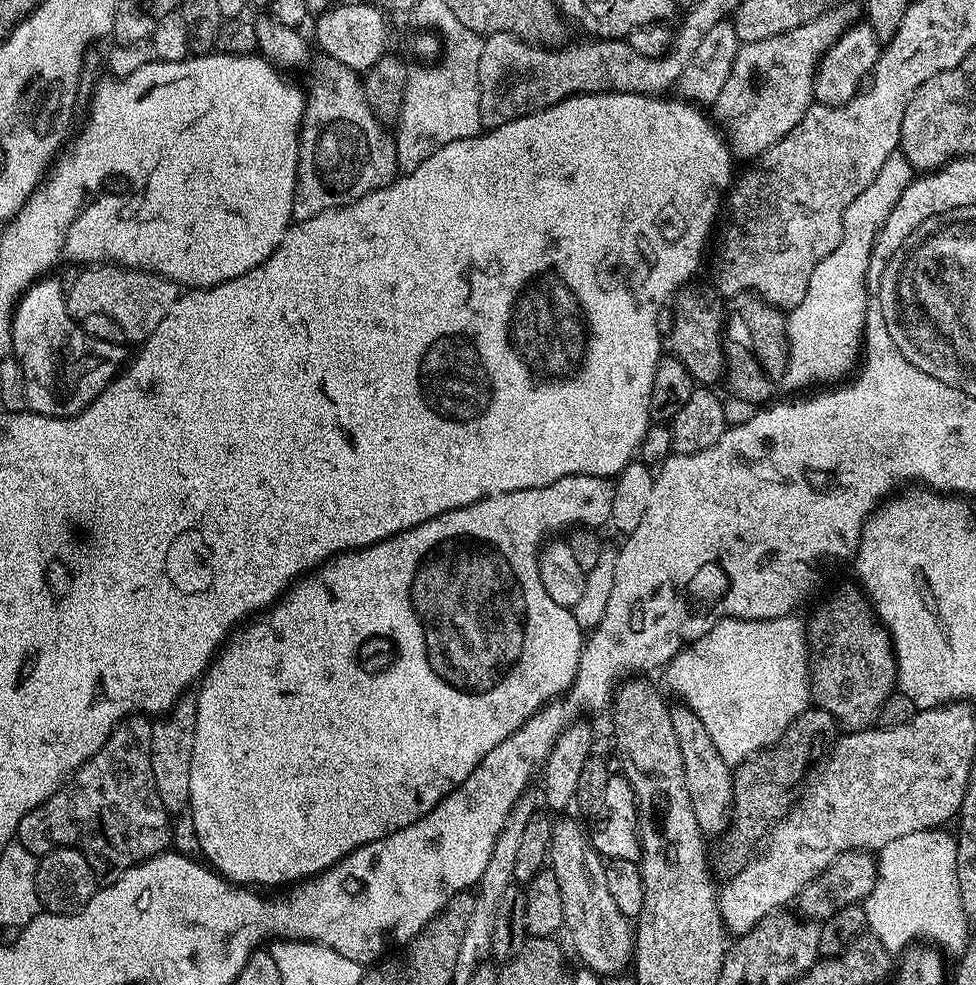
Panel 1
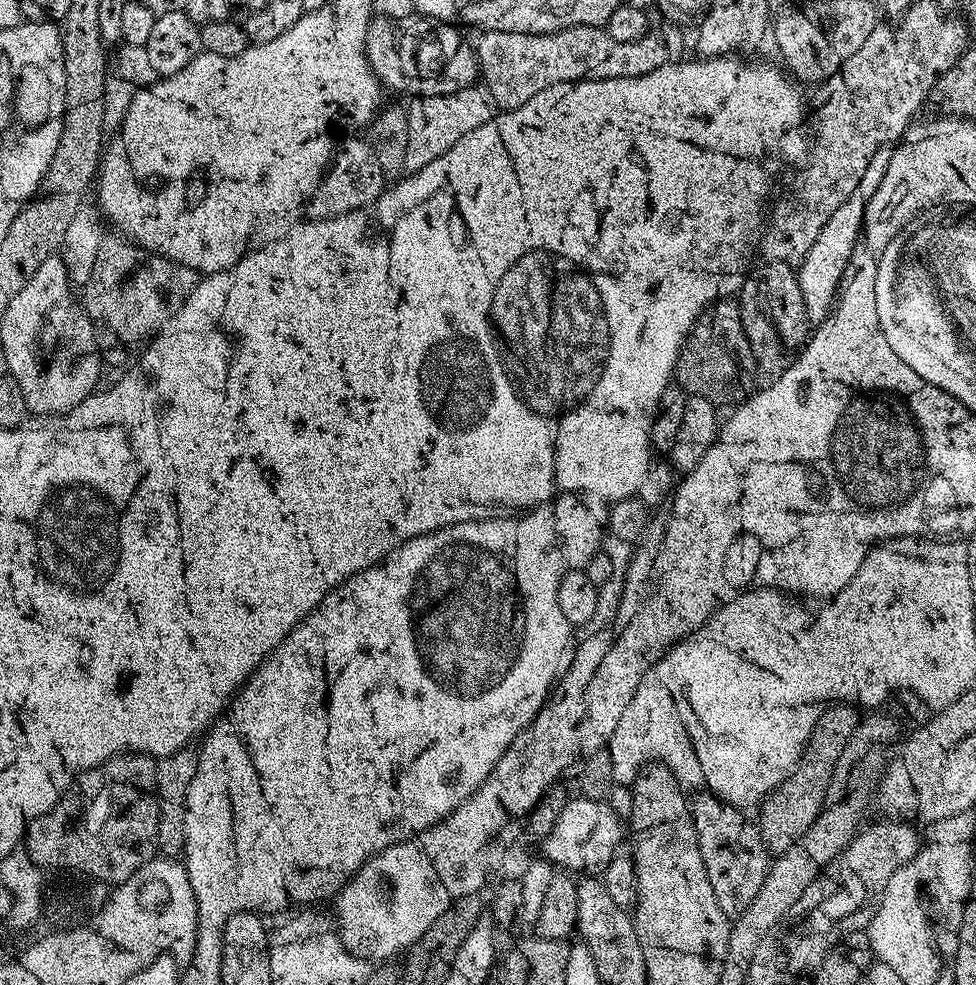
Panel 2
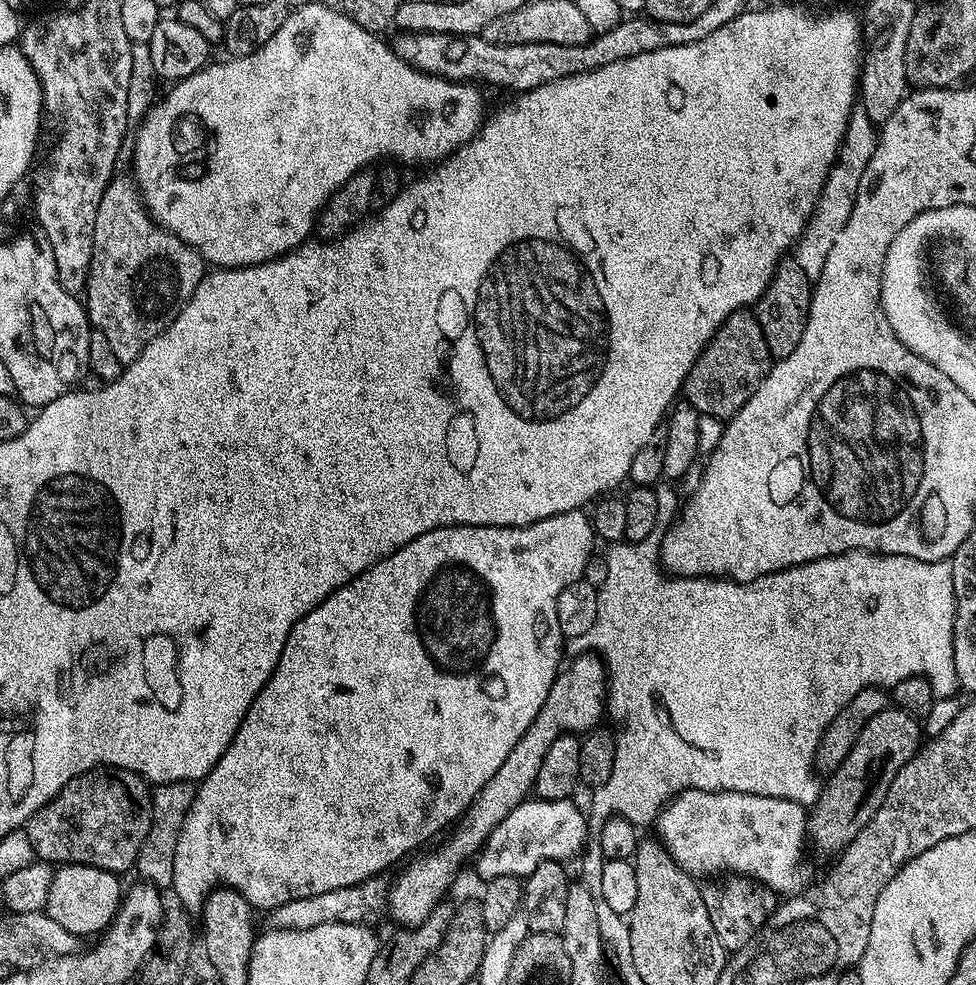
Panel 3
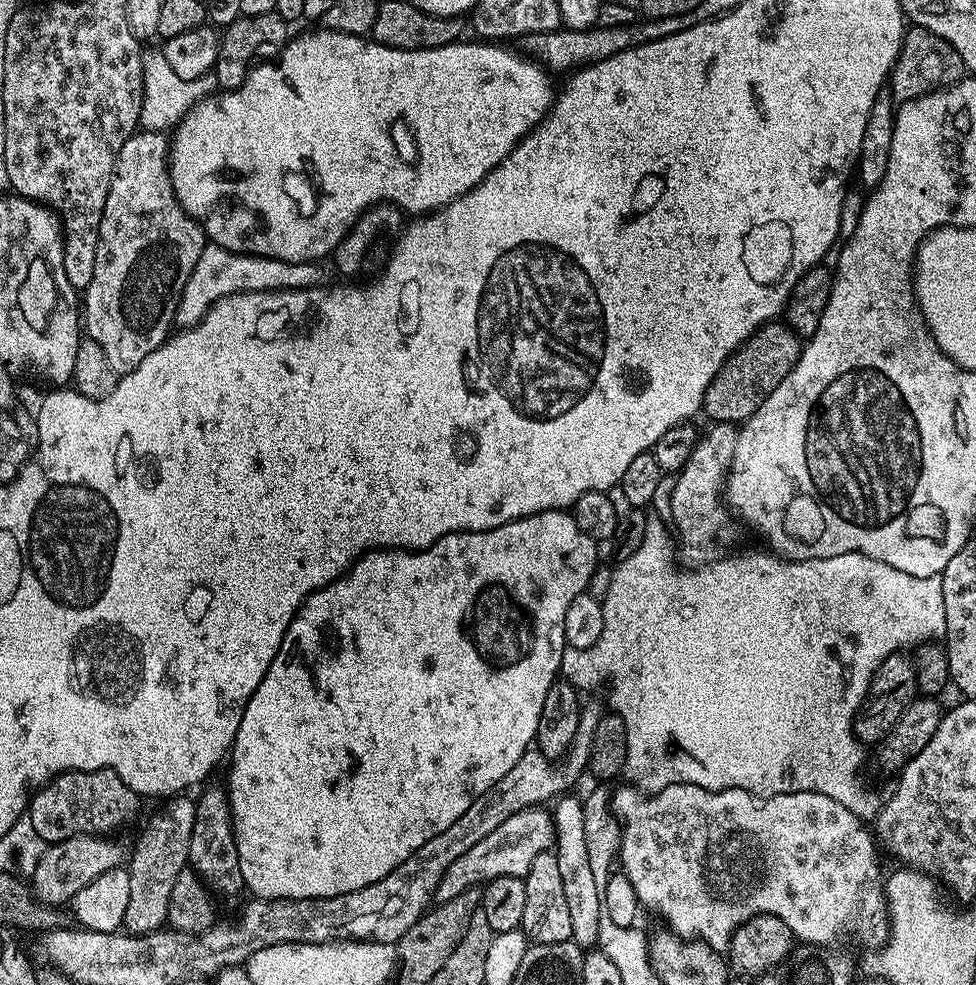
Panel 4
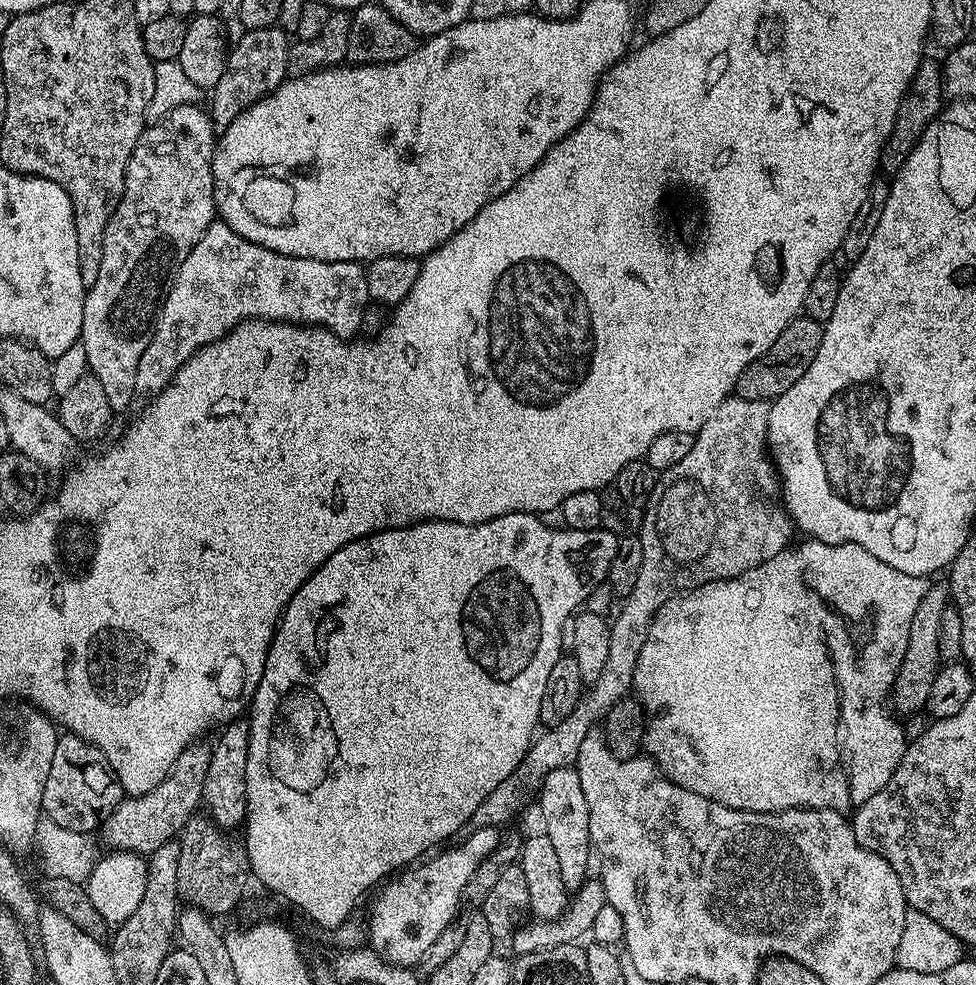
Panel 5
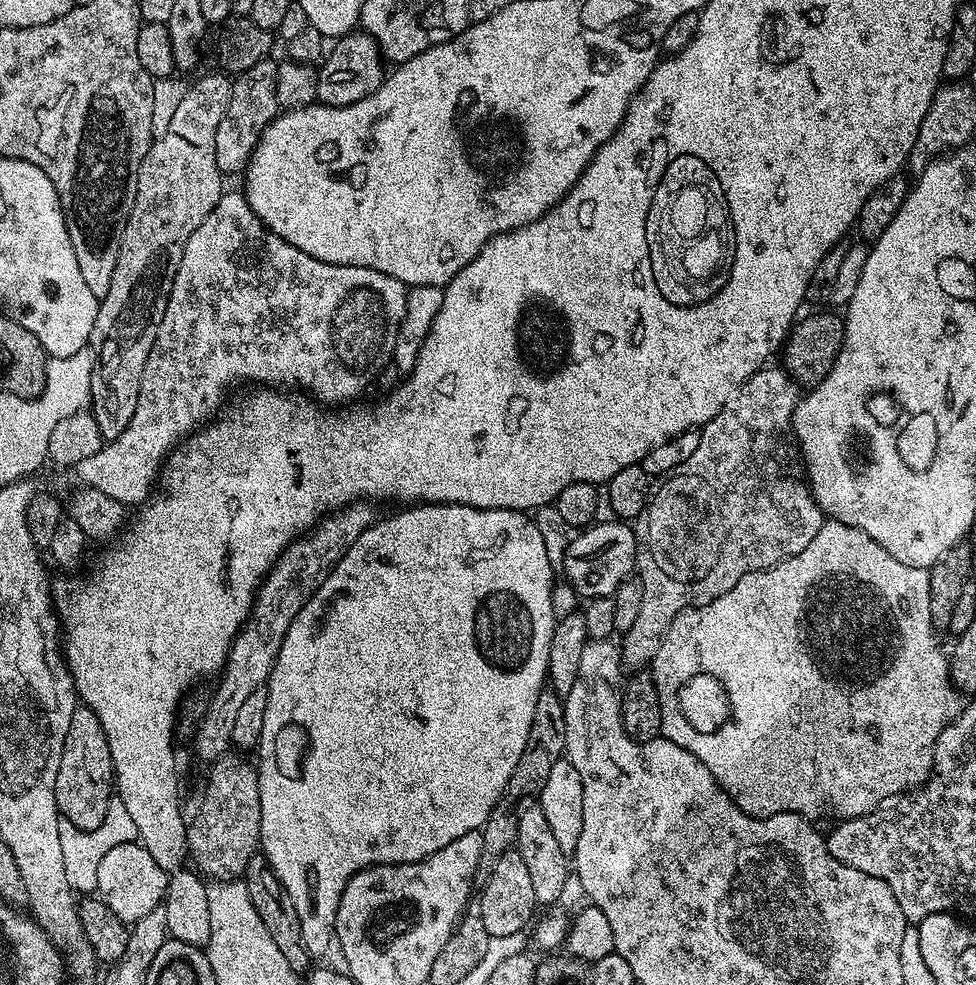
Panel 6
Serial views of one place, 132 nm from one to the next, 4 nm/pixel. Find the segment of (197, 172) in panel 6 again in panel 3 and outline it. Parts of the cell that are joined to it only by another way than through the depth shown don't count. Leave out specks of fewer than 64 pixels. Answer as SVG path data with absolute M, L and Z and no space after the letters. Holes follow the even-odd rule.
M128 174L113 175L112 180L106 186L106 190L102 194L102 202L98 202L98 214L94 218L94 254L90 258L90 274L88 275L88 286L86 289L86 311L88 313L88 323L93 329L102 334L106 334L106 342L110 342L110 346L114 349L114 354L118 358L118 362L122 366L133 364L135 360L142 354L142 350L154 338L158 338L158 334L166 326L170 326L170 322L174 322L174 318L182 310L182 306L186 306L186 302L190 298L190 294L194 294L194 290L198 286L198 282L202 282L202 278L206 275L206 261L204 261L198 253L190 246L186 246L186 242L182 242L182 238L178 238L174 233L163 228L161 224L156 223L149 214L148 209L144 207L144 199L140 197L140 189L137 188L135 179Z

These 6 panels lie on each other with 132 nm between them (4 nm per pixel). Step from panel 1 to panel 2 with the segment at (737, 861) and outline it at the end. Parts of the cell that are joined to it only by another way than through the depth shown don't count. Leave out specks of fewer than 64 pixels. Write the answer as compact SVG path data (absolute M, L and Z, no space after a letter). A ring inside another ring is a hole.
M836 702L825 707L817 716L808 744L804 747L804 753L800 755L800 761L796 763L792 773L773 792L768 793L759 805L758 827L769 853L779 854L787 850L820 813L830 774L856 725L858 712L855 710L857 711L848 702Z

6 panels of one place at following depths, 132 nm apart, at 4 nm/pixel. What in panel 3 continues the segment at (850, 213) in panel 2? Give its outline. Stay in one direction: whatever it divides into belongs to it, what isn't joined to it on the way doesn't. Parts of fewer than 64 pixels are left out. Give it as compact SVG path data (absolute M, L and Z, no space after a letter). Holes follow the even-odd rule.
M860 106L853 107L852 116L844 131L844 141L840 144L840 152L836 155L834 166L828 169L828 179L820 191L812 217L809 218L803 234L794 245L794 259L813 282L822 274L822 266L826 266L826 258L830 254L830 246L834 246L834 238L838 238L838 230L846 226L846 218L850 218L850 210L854 210L858 186L874 154L877 139L877 127Z

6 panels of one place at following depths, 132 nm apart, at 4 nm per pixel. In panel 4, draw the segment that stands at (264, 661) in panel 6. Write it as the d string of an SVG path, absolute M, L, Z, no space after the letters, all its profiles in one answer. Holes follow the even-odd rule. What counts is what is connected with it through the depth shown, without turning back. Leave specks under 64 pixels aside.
M81 834L71 836L57 844L45 847L38 866L30 877L30 887L37 898L47 904L67 905L82 890L82 886L90 886L98 874L106 874L106 870L121 867L126 860L126 848L118 841L104 834Z

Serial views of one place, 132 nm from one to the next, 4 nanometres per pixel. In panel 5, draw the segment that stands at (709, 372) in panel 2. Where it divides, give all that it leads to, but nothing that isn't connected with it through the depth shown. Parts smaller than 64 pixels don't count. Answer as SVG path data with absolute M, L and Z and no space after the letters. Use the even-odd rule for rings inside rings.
M803 314L791 320L786 330L778 334L774 346L770 346L770 350L766 350L762 358L746 366L746 370L736 383L735 395L751 400L771 402L776 397L786 394L786 390L790 390L790 386L794 386L794 382L798 382L798 378L802 378L802 374L806 374L806 370L812 367L814 354L818 354L818 346L822 346L823 333L824 325L819 320L811 320L809 316Z

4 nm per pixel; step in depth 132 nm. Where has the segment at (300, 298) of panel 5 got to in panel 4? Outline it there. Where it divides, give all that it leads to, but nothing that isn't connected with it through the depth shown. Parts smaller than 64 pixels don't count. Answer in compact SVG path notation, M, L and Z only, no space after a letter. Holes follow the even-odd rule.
M211 242L205 243L198 263L190 270L186 286L176 307L175 323L181 329L193 328L222 298L239 292L276 292L280 288L315 288L323 285L324 272L319 263L291 264L265 256L248 256L244 252L231 252Z

